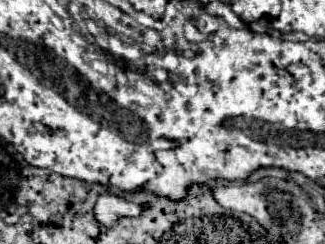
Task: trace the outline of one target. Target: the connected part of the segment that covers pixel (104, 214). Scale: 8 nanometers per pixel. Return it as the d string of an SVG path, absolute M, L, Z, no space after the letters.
M100 194L94 212L96 212L96 218L104 226L114 226L114 222L118 218L122 218L122 216L138 216L142 210L140 210L140 206L136 206L134 202L128 202L124 198L110 196L110 194Z

